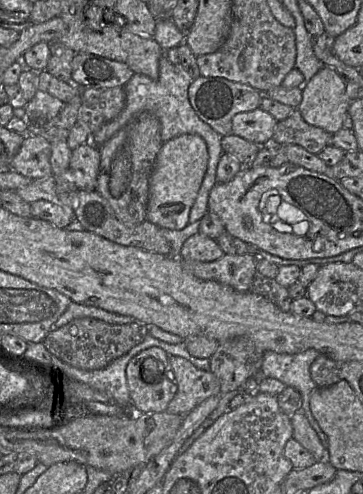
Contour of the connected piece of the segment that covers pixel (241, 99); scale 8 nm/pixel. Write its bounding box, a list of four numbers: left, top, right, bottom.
[189,77,263,136]

